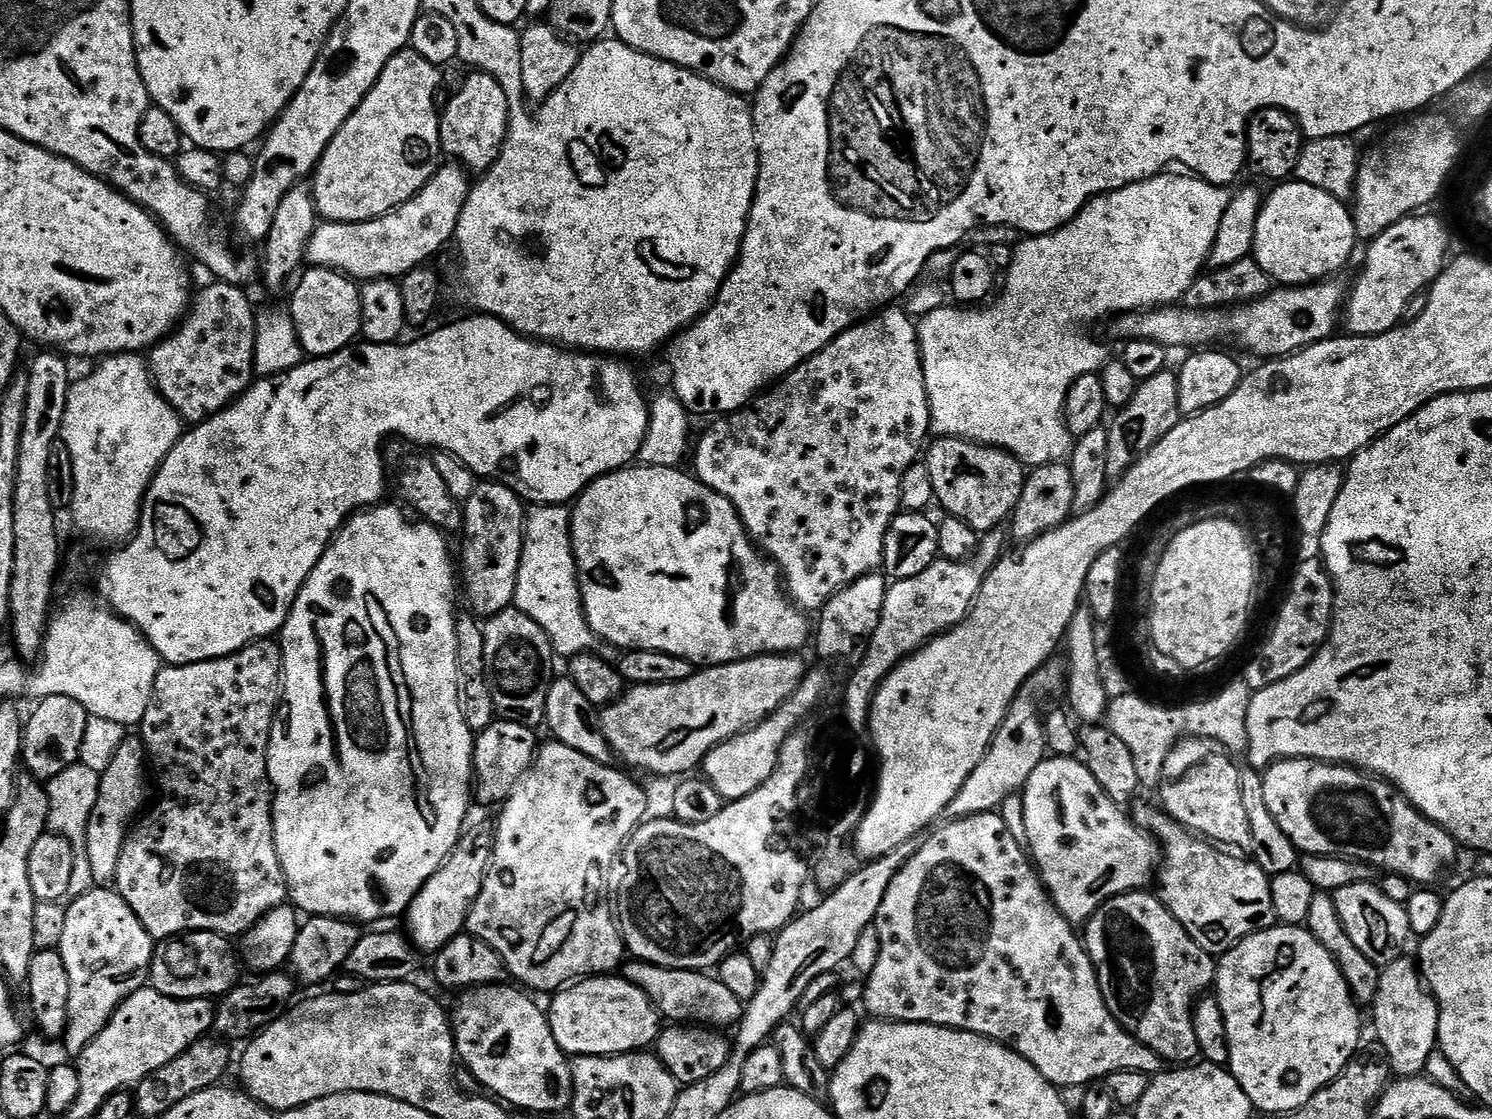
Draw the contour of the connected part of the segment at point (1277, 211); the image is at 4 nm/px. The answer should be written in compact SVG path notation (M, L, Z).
M1295 178L1273 188L1276 189L1264 196L1258 230L1254 230L1252 256L1258 266L1266 270L1269 281L1280 286L1303 286L1335 277L1358 245L1356 221L1349 205Z

